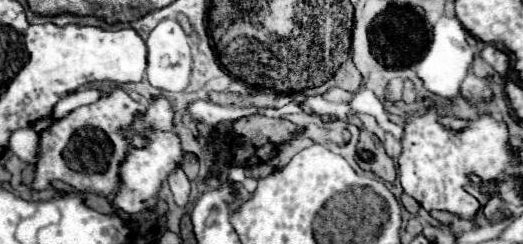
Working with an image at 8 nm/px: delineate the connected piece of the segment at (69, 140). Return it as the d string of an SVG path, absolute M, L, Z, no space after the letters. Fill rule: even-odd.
M122 88L102 96L98 102L72 110L62 120L56 120L40 134L40 158L36 162L36 190L48 190L50 182L60 180L82 192L110 196L120 186L120 164L130 148L144 148L148 140L130 130L132 122L146 114L146 106L132 100ZM130 130L130 134L126 134Z

